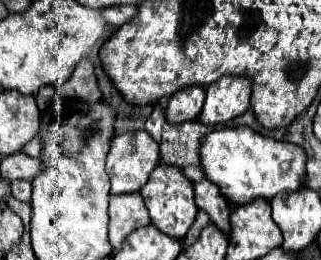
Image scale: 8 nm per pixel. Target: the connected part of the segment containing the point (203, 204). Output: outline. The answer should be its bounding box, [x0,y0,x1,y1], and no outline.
[192,177,230,235]

